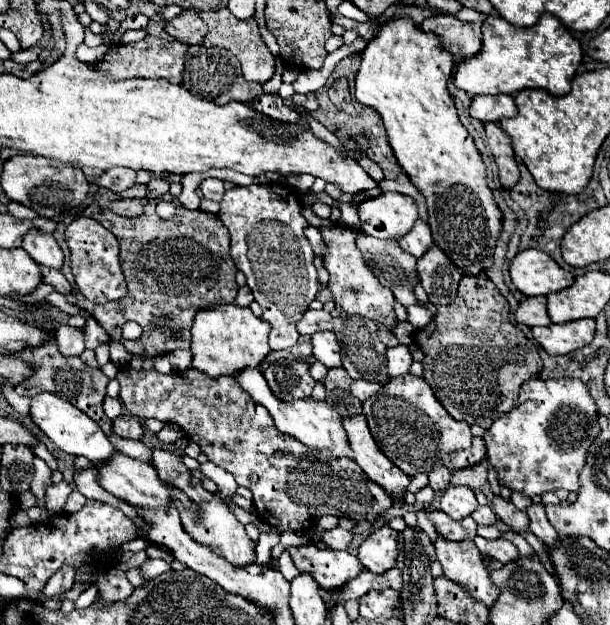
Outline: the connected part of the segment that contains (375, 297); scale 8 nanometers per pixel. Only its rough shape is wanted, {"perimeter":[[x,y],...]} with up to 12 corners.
{"perimeter":[[320,231],[334,303],[394,327],[394,295],[356,249],[358,231]]}

